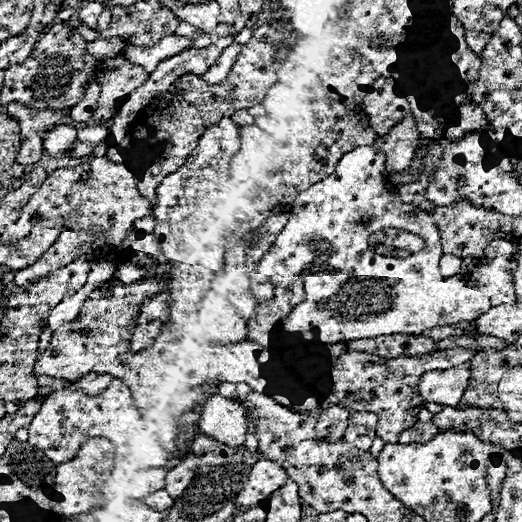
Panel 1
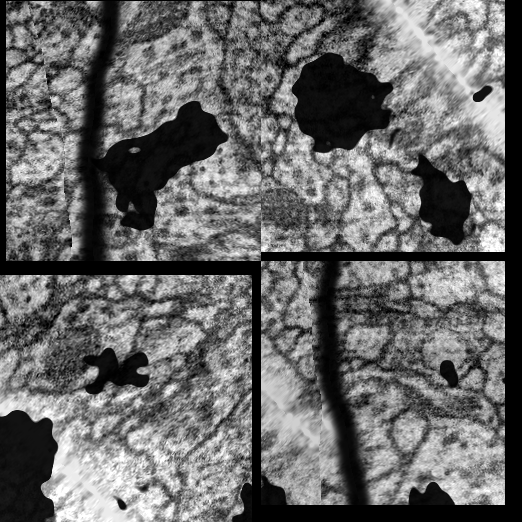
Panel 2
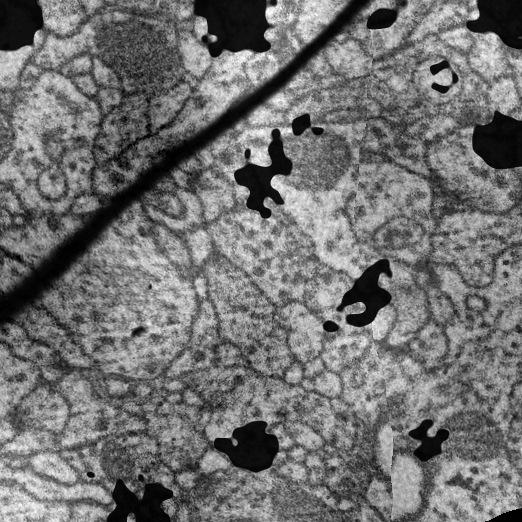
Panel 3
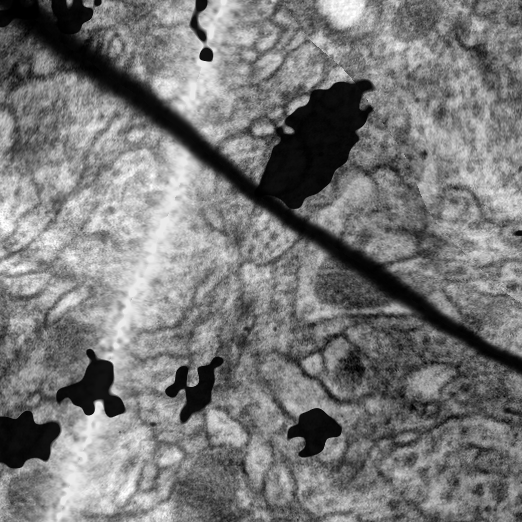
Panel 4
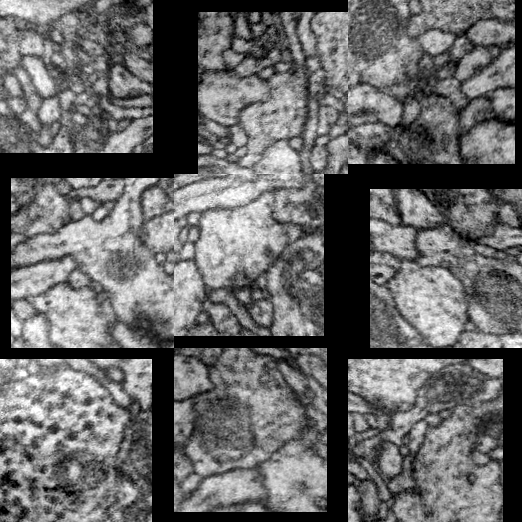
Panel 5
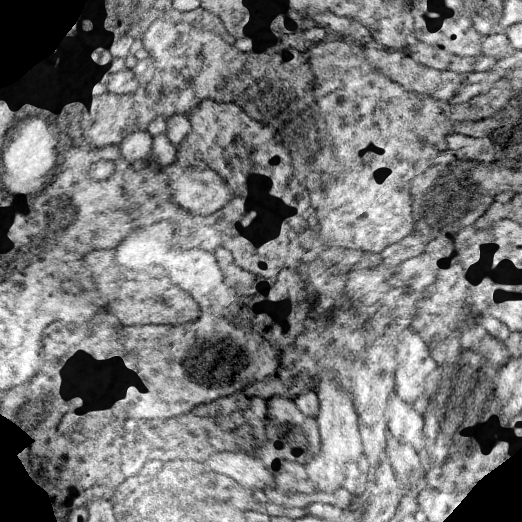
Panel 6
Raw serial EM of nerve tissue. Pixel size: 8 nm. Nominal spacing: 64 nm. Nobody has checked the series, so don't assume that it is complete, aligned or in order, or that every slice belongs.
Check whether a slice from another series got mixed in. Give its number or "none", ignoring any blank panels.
5

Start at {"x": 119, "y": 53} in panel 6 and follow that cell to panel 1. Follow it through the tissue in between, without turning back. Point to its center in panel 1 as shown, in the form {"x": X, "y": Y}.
{"x": 205, "y": 16}

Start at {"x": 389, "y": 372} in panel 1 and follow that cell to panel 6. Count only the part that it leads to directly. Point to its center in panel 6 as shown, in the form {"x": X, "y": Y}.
{"x": 293, "y": 433}

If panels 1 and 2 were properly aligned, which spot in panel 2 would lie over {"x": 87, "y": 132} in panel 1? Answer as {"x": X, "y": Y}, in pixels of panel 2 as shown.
{"x": 107, "y": 416}

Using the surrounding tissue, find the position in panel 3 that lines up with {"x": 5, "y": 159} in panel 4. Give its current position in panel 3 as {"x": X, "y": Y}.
{"x": 8, "y": 408}

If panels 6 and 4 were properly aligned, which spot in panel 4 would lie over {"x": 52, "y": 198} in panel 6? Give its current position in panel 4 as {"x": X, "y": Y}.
{"x": 350, "y": 57}

